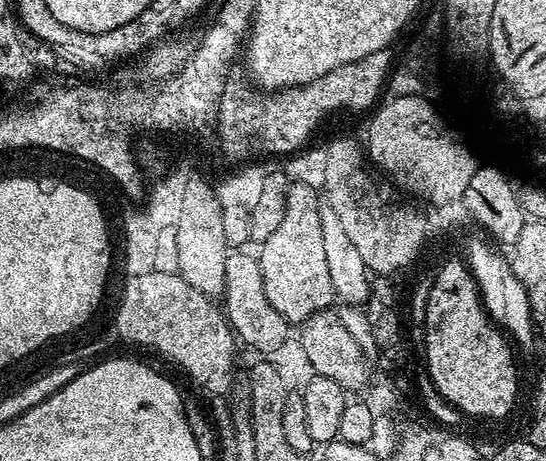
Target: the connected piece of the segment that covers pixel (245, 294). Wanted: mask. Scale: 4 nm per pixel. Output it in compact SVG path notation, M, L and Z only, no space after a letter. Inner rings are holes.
M237 249L226 257L223 314L229 320L234 336L242 344L245 342L253 351L277 351L288 341L291 324L276 311L271 301L267 301L260 258L249 253L248 250Z

